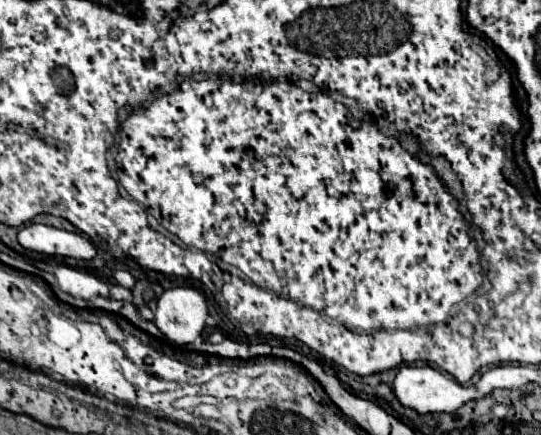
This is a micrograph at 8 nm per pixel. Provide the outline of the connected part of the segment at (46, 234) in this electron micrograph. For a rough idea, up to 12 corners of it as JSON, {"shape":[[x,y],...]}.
{"shape":[[29,223],[17,233],[25,249],[95,259],[95,245],[65,229]]}

